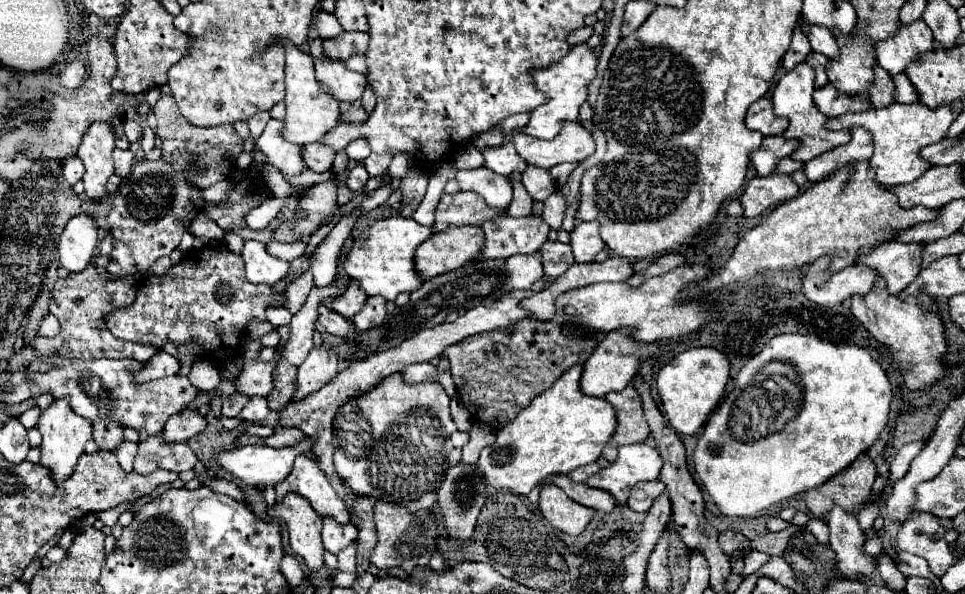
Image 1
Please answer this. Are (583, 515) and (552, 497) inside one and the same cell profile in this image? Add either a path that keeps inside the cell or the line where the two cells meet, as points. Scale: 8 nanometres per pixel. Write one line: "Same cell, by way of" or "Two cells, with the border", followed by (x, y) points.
Same cell, by way of (566, 508)

